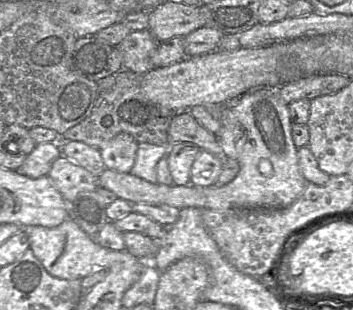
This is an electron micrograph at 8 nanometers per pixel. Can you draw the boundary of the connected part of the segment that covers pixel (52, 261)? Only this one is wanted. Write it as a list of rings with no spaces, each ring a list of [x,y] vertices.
[[[69,217],[59,226],[24,227],[29,237],[29,249],[42,263],[47,272],[59,279],[83,279],[98,269],[108,269],[111,265],[134,258],[127,250],[115,251],[100,246],[95,238],[87,235],[80,226]]]

